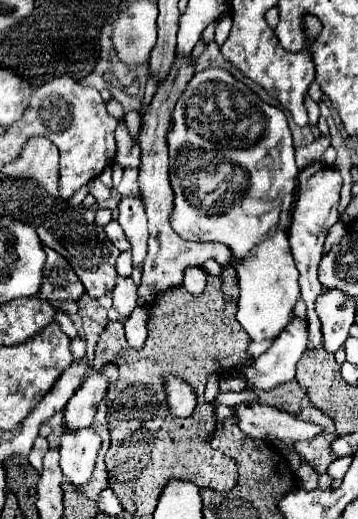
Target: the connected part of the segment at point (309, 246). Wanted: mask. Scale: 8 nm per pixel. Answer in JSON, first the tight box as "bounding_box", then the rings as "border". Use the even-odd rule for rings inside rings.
{"bounding_box":[289,163,341,349],"border":[[[311,163],[299,173],[299,191],[297,191],[297,201],[291,217],[291,227],[289,227],[289,243],[291,251],[295,257],[295,265],[301,273],[299,283],[301,283],[301,297],[307,303],[307,313],[309,313],[309,339],[307,339],[307,349],[317,349],[321,345],[321,323],[315,313],[315,297],[321,293],[321,283],[317,281],[317,265],[323,255],[323,241],[331,225],[339,221],[339,191],[341,191],[341,175],[335,167],[323,165],[323,163]]]}

